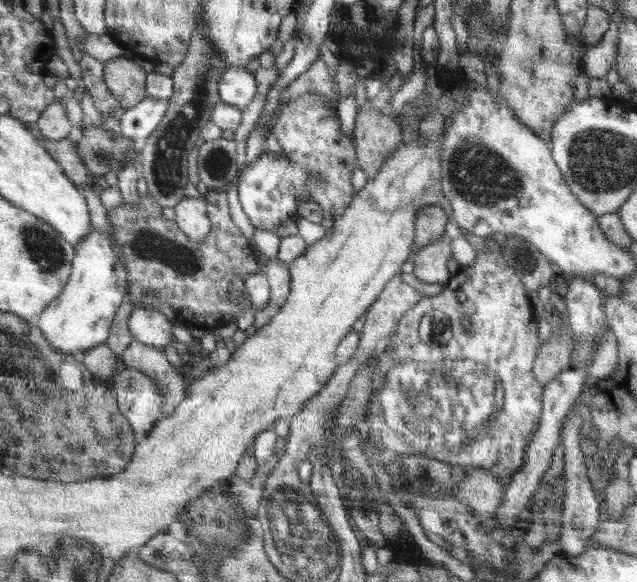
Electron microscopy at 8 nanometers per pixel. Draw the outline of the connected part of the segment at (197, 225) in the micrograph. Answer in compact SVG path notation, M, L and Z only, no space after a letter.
M184 197L176 206L175 221L181 232L193 242L201 242L210 232L210 220L206 216L206 199Z

